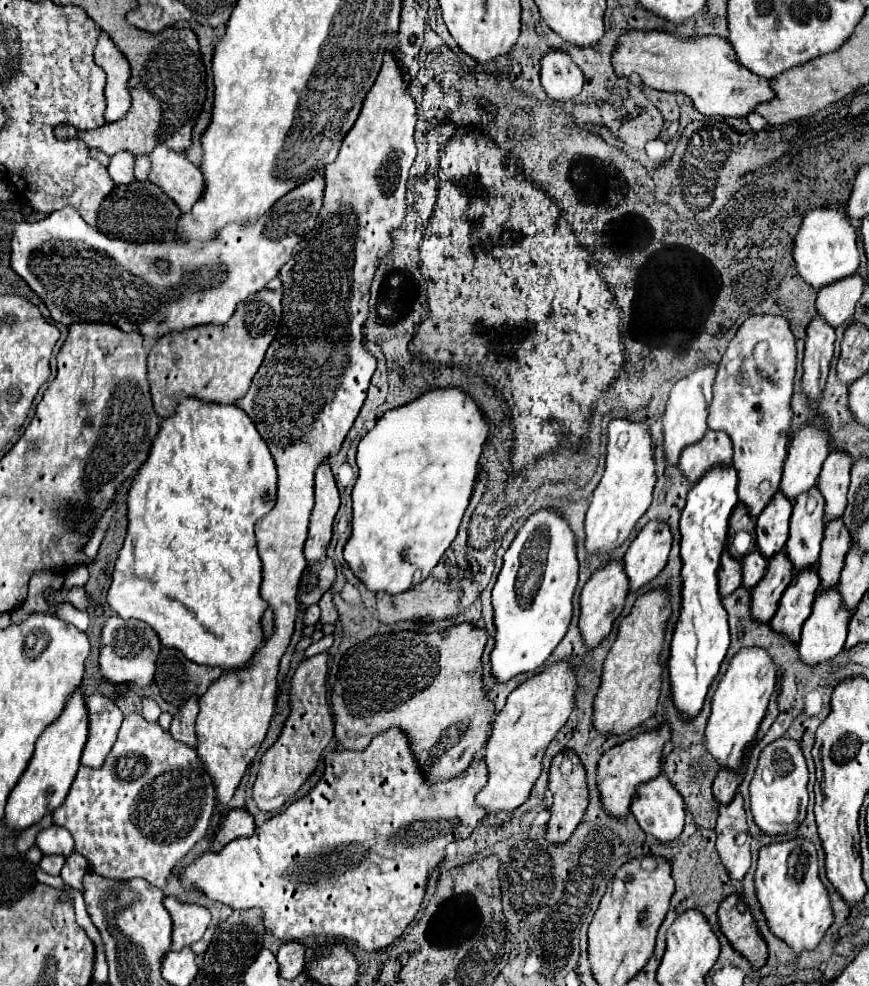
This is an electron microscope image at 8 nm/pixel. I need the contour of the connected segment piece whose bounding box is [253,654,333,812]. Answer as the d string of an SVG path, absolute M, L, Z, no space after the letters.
M317 654L299 664L291 678L289 716L277 742L261 756L257 780L253 784L253 800L263 812L277 812L317 768L319 756L333 738L333 714L327 704L327 654Z

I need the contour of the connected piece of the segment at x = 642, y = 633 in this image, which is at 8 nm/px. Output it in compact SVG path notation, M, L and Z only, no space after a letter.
M659 588L637 598L631 614L623 618L617 640L603 664L601 686L593 700L591 722L599 734L605 736L627 734L655 714L661 690L659 652L663 646L663 634L669 614L671 614L671 604L667 590Z

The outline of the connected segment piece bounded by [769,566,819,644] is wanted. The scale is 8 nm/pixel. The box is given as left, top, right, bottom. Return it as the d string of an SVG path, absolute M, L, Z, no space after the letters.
M817 566L795 574L787 592L781 596L781 604L775 616L769 622L773 624L773 630L777 634L785 636L793 644L799 640L801 626L809 618L809 612L813 610L813 598L817 596L817 588L819 588Z

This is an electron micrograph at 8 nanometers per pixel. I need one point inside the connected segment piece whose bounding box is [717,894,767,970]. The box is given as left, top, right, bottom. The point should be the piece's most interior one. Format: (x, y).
(736, 923)

